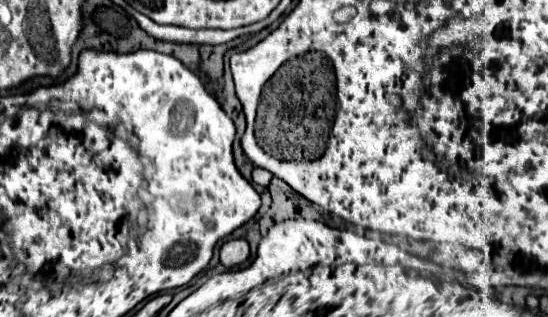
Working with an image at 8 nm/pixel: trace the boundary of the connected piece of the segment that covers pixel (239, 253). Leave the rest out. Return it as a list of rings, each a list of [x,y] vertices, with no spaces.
[[[232,239],[226,241],[220,249],[220,263],[228,269],[242,265],[244,261],[248,261],[250,257],[250,249],[248,249],[248,241],[246,239]]]

